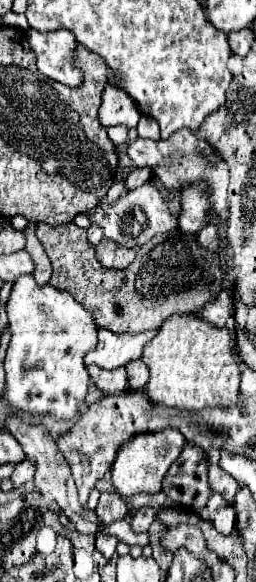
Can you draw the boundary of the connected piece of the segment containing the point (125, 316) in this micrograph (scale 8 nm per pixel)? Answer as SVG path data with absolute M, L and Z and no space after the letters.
M74 222L66 224L66 228L38 224L36 236L52 262L54 272L50 286L70 292L70 296L94 316L98 328L116 334L156 330L168 316L196 312L222 288L224 270L220 256L198 246L194 234L182 236L180 232L174 232L156 236L150 244L140 248L134 264L122 272L112 272L96 260L96 250L88 242L86 230L78 228Z

